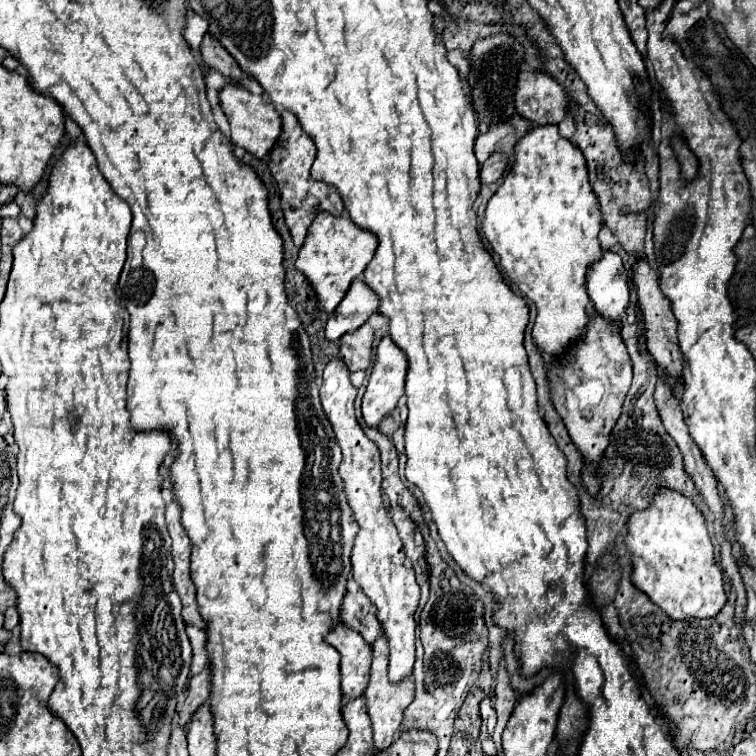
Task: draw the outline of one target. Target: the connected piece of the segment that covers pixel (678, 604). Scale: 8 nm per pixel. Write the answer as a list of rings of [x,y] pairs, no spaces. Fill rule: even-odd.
[[[660,488],[650,506],[628,516],[626,546],[632,558],[632,584],[648,594],[670,618],[710,618],[716,616],[726,594],[722,588],[722,568],[714,560],[704,516],[696,510],[690,498],[680,492]]]

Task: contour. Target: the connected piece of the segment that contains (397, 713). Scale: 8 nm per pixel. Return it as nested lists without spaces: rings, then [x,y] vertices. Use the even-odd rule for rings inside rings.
[[[380,636],[374,646],[374,660],[372,660],[372,670],[370,670],[370,684],[368,688],[364,690],[364,700],[366,700],[366,710],[368,710],[368,716],[372,720],[372,730],[374,730],[374,746],[378,750],[386,750],[392,740],[394,740],[394,734],[398,732],[400,728],[400,722],[402,722],[402,714],[406,710],[406,706],[414,700],[414,680],[408,678],[400,684],[390,684],[388,682],[388,642],[386,642],[386,636]]]

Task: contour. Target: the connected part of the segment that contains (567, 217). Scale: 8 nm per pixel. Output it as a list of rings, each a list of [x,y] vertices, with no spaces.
[[[554,124],[532,126],[516,142],[514,162],[508,174],[504,176],[504,182],[488,200],[488,206],[484,210],[482,230],[486,240],[492,244],[494,252],[500,256],[500,264],[506,270],[510,282],[536,304],[538,316],[532,328],[532,338],[536,346],[540,350],[546,350],[550,356],[564,352],[572,340],[582,336],[588,324],[590,298],[594,302],[596,312],[600,312],[610,320],[620,320],[630,304],[628,272],[624,268],[622,258],[606,248],[602,248],[602,258],[600,258],[600,242],[598,242],[600,228],[602,228],[600,206],[588,182],[588,168],[584,154],[580,152],[580,148],[576,148],[574,142],[562,138]]]

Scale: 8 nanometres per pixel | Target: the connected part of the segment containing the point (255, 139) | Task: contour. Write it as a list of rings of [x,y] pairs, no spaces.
[[[234,80],[224,84],[218,98],[220,98],[220,106],[230,122],[230,128],[232,128],[232,144],[242,146],[246,152],[254,154],[256,158],[264,158],[272,150],[272,146],[280,134],[280,126],[282,126],[280,114],[276,112],[276,108],[272,104],[262,102],[262,96],[250,94],[246,86],[242,86],[240,82],[234,82]]]

